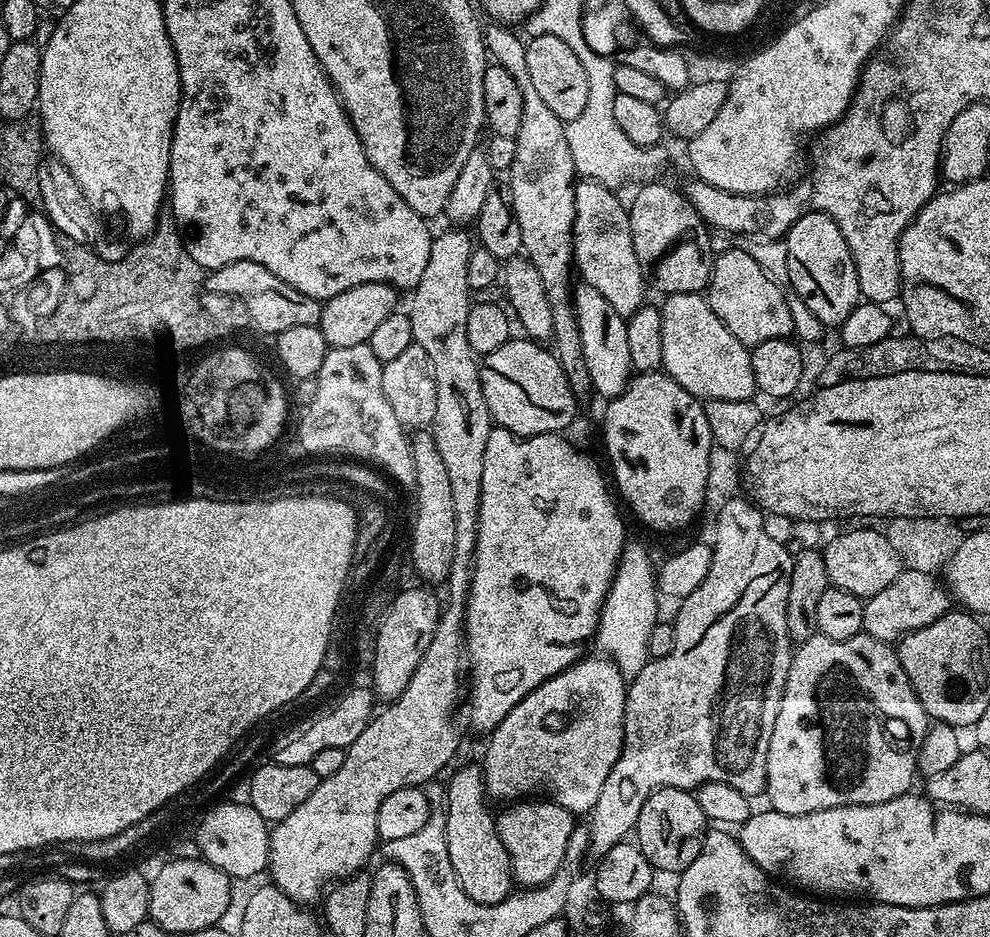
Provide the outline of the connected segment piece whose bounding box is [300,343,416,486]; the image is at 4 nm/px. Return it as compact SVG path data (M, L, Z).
M368 343L358 346L338 346L329 348L326 358L320 367L320 373L314 377L316 389L314 398L303 409L300 416L300 444L310 454L339 454L354 461L363 461L367 465L378 466L384 476L391 478L397 485L415 485L414 454L409 433L403 424L398 422L386 394L382 394L383 364L374 358L374 350Z

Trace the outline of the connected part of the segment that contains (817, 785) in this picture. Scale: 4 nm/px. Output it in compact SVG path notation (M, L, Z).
M817 634L809 638L806 642L802 642L792 653L792 661L790 662L790 674L786 678L786 690L782 698L782 706L778 708L778 719L774 722L774 734L770 734L770 750L766 753L766 797L770 803L771 811L781 812L782 814L814 814L814 810L830 810L838 806L854 806L855 804L877 804L878 802L890 802L896 796L905 795L909 791L908 788L912 784L912 779L917 779L918 773L916 763L918 762L918 754L922 742L926 738L930 727L930 717L928 711L922 706L922 702L918 698L918 694L914 694L914 686L910 686L910 678L906 678L906 670L902 670L902 662L898 655L897 649L891 643L879 640L867 634L859 634L854 637L846 638L845 641L835 641L825 635Z

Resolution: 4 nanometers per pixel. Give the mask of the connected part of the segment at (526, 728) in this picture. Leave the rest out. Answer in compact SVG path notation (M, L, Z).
M596 655L597 657L590 656L577 660L569 668L562 670L562 674L542 682L542 686L538 686L538 690L526 694L526 698L522 698L522 702L518 702L518 706L514 706L514 710L510 710L510 714L506 714L506 718L502 718L500 725L487 737L488 749L484 752L482 771L484 774L484 791L489 797L497 796L498 799L504 800L503 802L516 802L521 798L531 797L533 794L547 794L556 801L558 806L566 806L566 810L570 810L573 814L591 813L592 808L598 802L598 794L602 794L602 785L606 783L606 777L610 774L610 770L614 770L614 762L618 762L618 754L622 750L624 707L626 706L628 689L626 678L618 670L618 666L613 660L601 658L599 655Z

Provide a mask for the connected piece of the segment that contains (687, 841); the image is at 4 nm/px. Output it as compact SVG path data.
M659 788L646 798L642 814L634 829L634 842L646 854L653 869L679 874L698 858L704 845L704 836L710 830L710 821L702 814L695 795L687 788Z

